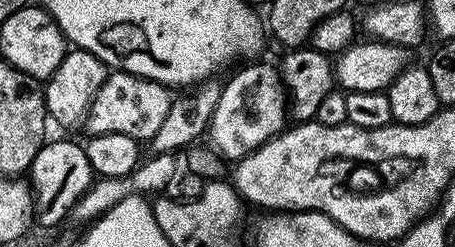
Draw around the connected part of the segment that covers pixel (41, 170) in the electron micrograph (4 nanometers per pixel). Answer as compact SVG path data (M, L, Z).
M62 138L59 142L43 142L28 171L30 189L34 191L34 216L37 225L58 226L62 221L65 223L73 205L88 192L95 179L95 172L81 141L69 142Z

